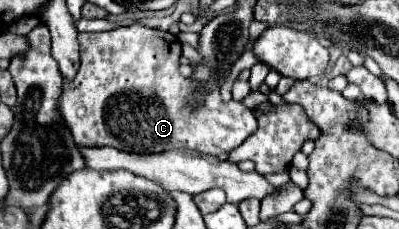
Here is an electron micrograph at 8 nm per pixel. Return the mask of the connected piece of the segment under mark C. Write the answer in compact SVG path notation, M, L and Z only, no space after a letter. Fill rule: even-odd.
M134 23L104 33L80 33L82 65L74 81L64 81L58 109L68 123L78 147L116 147L128 153L162 153L168 149L194 149L208 155L222 155L236 149L256 131L256 117L238 101L224 103L218 85L194 83L178 71L182 47L168 31L158 31ZM206 89L206 97L192 105L192 93Z

